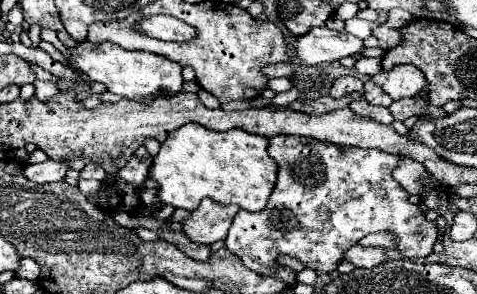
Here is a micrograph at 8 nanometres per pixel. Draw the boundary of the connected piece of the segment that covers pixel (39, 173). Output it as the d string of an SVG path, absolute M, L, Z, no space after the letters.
M45 160L41 164L27 164L25 176L37 184L63 180L67 174L67 160Z

